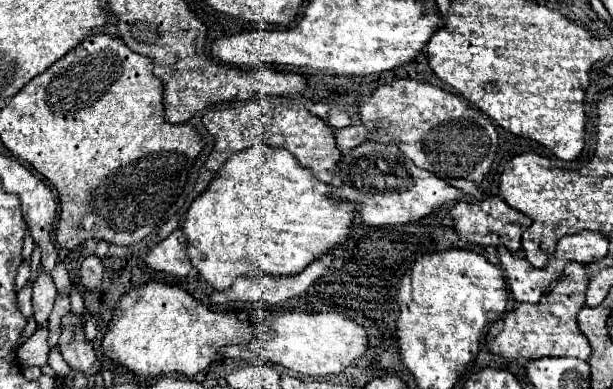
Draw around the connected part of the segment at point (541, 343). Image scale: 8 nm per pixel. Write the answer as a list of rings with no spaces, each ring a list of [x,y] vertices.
[[[580,266],[576,274],[564,274],[548,292],[548,298],[538,304],[518,304],[516,310],[508,312],[502,320],[494,322],[488,330],[486,344],[490,352],[506,360],[536,360],[546,356],[574,356],[588,360],[592,354],[588,338],[580,332],[576,324],[578,310],[584,308],[586,290],[590,282],[590,272]]]

